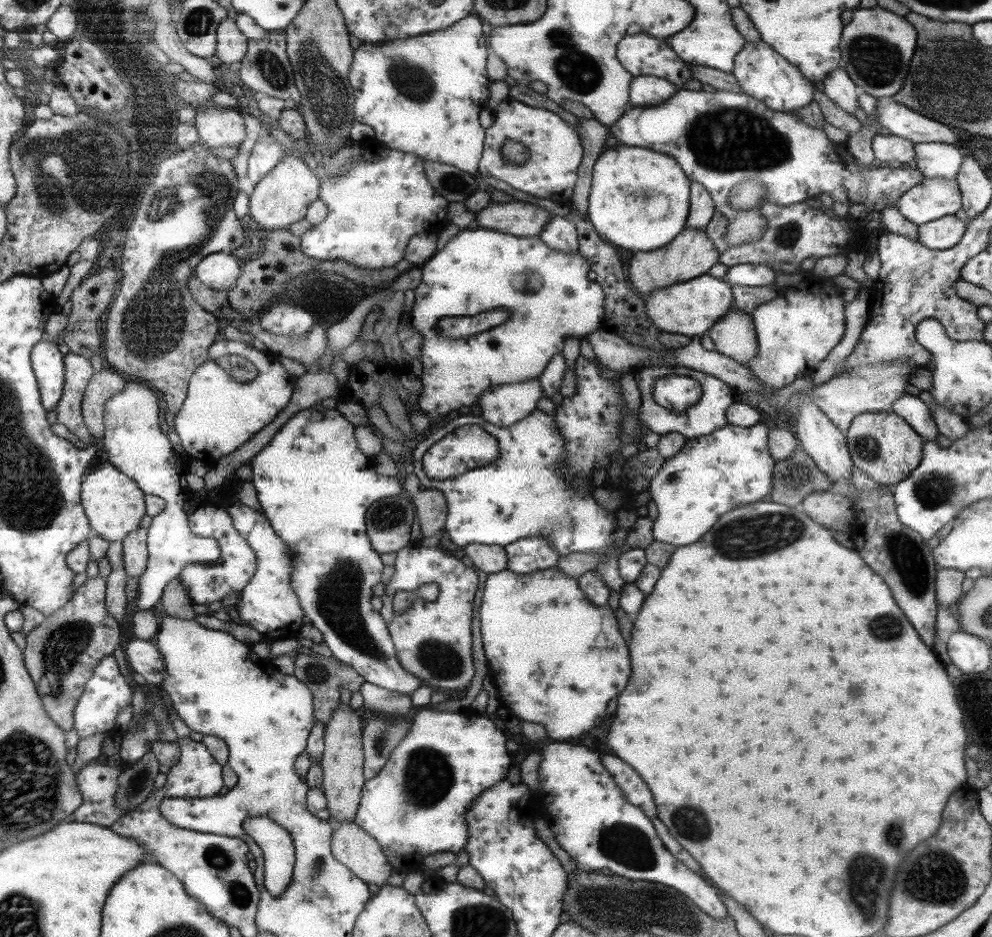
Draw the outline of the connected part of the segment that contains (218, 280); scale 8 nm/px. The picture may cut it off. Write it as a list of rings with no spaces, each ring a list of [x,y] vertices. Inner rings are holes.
[[[212,254],[206,256],[195,268],[194,276],[199,278],[208,288],[216,291],[231,290],[239,282],[240,264],[234,256],[228,254]]]

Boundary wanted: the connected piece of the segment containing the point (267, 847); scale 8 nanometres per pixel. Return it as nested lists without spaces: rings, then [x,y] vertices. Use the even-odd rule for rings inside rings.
[[[270,818],[247,819],[244,828],[263,852],[265,887],[272,896],[280,897],[293,880],[294,840],[285,828]]]

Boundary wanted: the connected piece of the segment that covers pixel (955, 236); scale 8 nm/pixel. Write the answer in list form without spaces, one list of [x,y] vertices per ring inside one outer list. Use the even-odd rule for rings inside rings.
[[[946,215],[942,219],[918,225],[918,240],[926,248],[939,252],[955,247],[964,232],[967,232],[966,221],[956,215]]]

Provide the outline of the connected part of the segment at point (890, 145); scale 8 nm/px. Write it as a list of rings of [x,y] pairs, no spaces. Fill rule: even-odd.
[[[878,134],[872,138],[872,148],[877,163],[910,165],[916,158],[916,143],[900,136]]]

